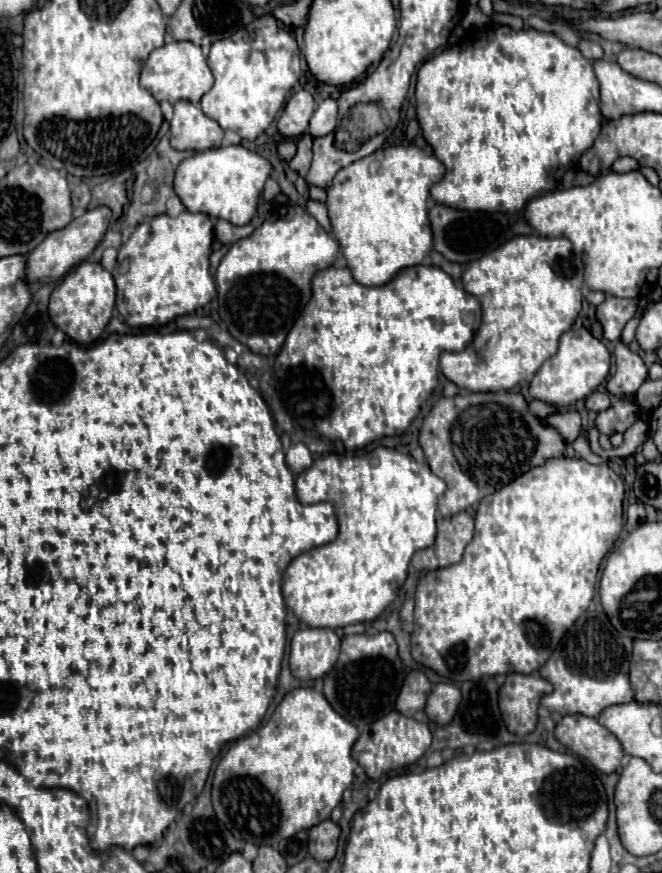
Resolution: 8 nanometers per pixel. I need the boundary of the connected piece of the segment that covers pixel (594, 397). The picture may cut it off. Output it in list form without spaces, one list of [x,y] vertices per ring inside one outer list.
[[[594,391],[592,395],[588,395],[586,397],[586,409],[588,411],[604,411],[604,409],[608,409],[608,405],[610,405],[610,395],[608,393],[600,393],[600,391]]]

